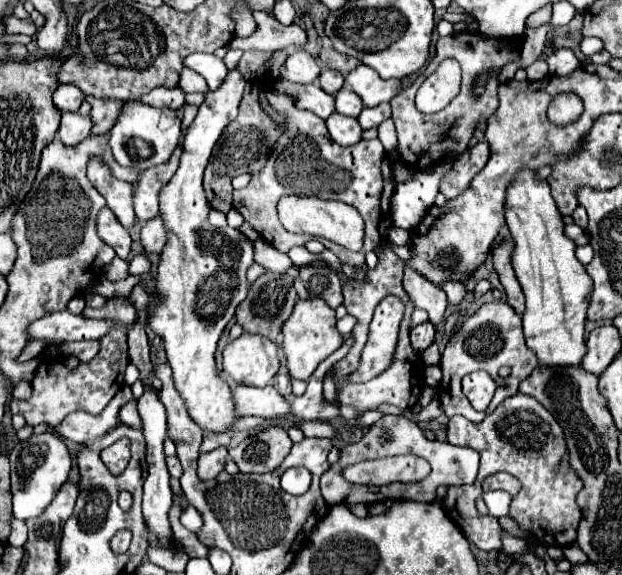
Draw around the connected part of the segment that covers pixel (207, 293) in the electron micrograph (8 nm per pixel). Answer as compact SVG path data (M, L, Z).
M234 69L218 91L206 95L186 133L180 167L172 181L160 191L160 217L168 237L156 273L156 293L162 301L148 309L144 321L164 341L174 385L186 403L188 415L208 433L230 431L240 419L232 391L216 369L214 353L224 327L248 291L246 269L254 263L254 243L236 229L214 229L208 223L210 205L202 189L202 175L214 145L238 115L244 85L244 77Z

